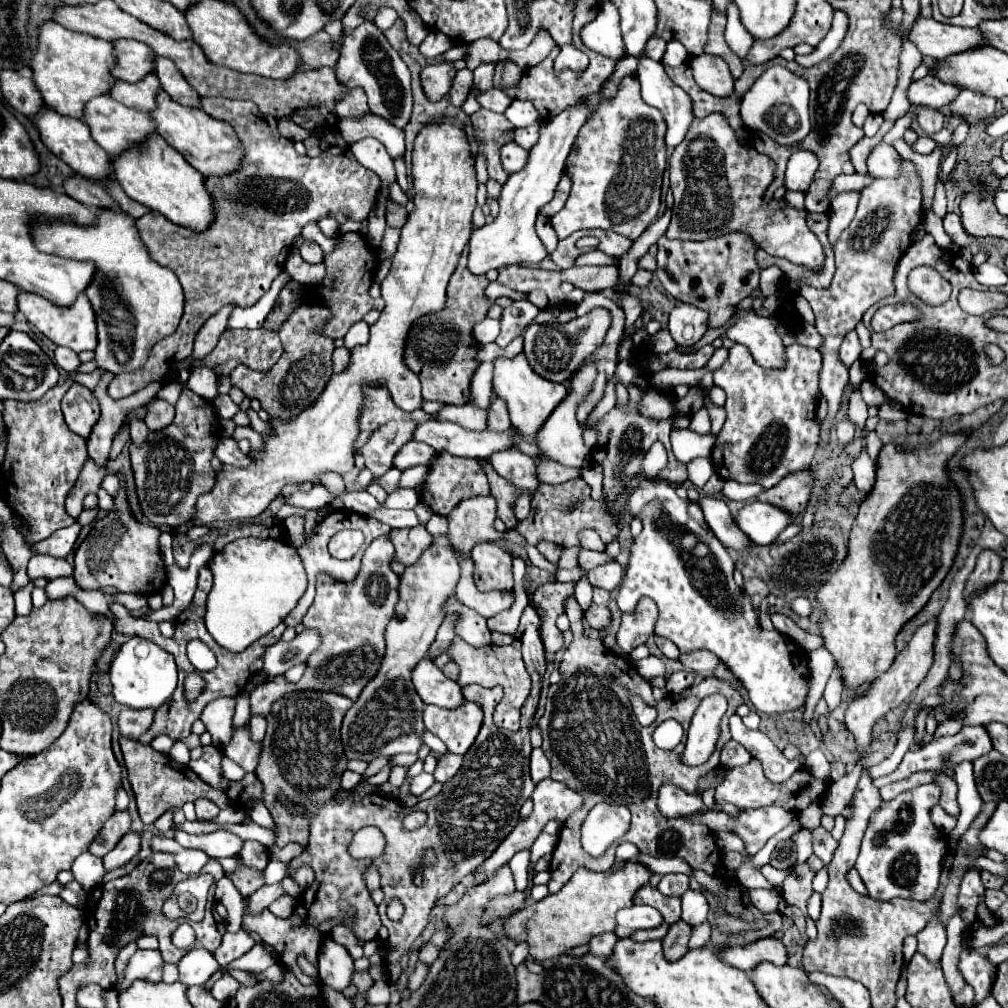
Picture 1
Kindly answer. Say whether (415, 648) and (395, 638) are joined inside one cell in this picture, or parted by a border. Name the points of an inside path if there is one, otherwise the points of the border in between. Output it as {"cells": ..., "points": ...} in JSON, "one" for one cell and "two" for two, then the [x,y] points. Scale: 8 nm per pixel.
{"cells":"one","points":[[407,637]]}

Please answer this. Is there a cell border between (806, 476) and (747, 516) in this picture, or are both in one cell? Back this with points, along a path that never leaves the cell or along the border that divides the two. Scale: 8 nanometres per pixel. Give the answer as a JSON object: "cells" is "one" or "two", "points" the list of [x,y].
{"cells":"two","points":[[756,499],[760,500],[761,503],[769,503],[778,509],[782,509],[782,511],[785,511],[785,514],[791,515],[795,520]]}

